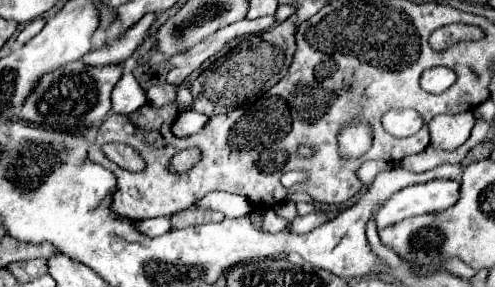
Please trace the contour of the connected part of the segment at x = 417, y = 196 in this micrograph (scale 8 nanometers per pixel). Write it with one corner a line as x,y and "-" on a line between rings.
434,180
428,184
408,186
380,206
374,218
376,228
384,230
386,226
392,226
404,218
448,208
458,200
458,190
458,180

